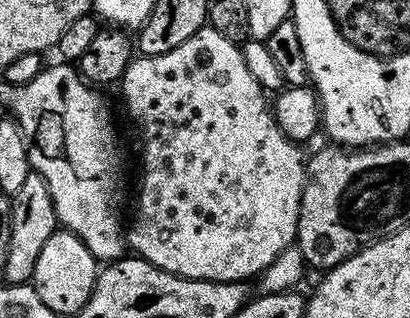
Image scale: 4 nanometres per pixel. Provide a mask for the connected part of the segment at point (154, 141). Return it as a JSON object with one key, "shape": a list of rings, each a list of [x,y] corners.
{"shape":[[[209,24],[200,28],[196,36],[184,40],[180,48],[164,52],[160,56],[138,56],[130,62],[120,79],[122,102],[126,105],[126,114],[132,125],[138,129],[138,138],[142,141],[142,191],[138,194],[138,203],[134,206],[134,219],[129,219],[124,237],[126,245],[137,257],[164,268],[176,276],[212,280],[213,282],[246,282],[250,277],[261,275],[281,253],[291,249],[298,237],[298,217],[300,216],[300,196],[306,179],[306,158],[299,143],[283,132],[274,119],[274,111],[268,101],[267,91],[248,72],[239,43],[220,36],[216,28]]]}

